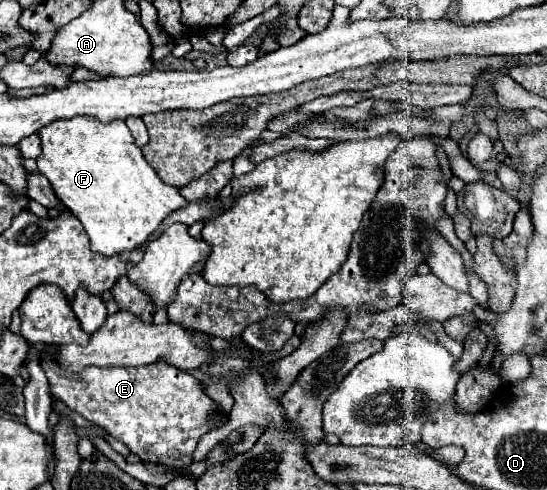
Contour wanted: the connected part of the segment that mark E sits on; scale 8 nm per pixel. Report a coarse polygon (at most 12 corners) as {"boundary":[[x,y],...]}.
{"boundary":[[173,365],[65,373],[51,393],[143,463],[181,471],[223,421]]}

